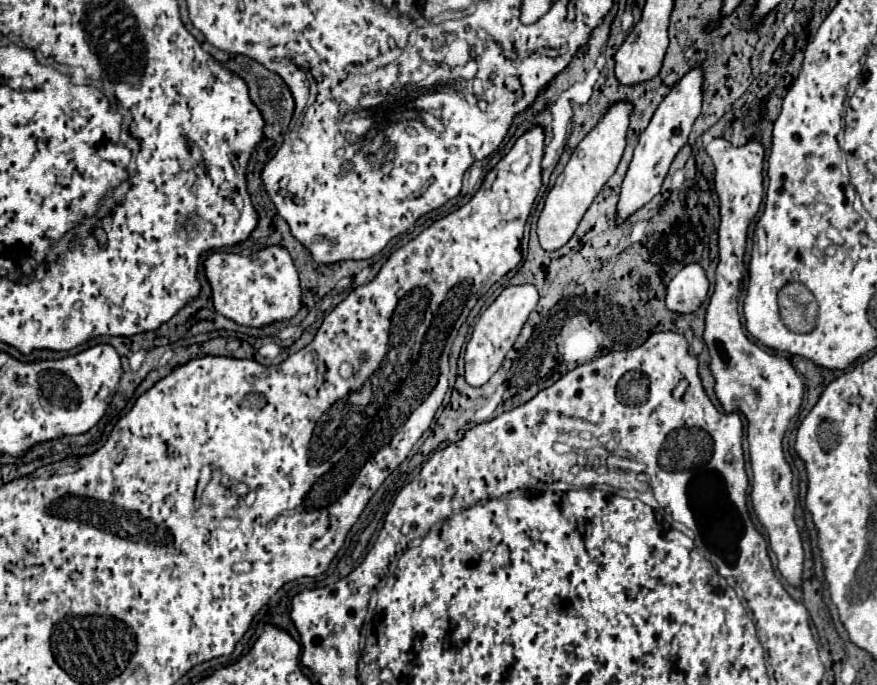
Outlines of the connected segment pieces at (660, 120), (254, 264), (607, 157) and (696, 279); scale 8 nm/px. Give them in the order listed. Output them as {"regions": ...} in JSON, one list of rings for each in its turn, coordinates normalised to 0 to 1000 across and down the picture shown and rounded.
{"regions":[[[[798,98],[787,101],[769,127],[766,133],[757,142],[757,147],[750,153],[741,182],[732,191],[727,212],[723,218],[723,229],[718,238],[718,247],[714,253],[714,261],[709,267],[707,279],[707,293],[705,293],[705,314],[702,323],[709,326],[714,317],[718,317],[725,305],[734,302],[746,285],[753,282],[753,273],[757,267],[757,258],[762,253],[762,244],[771,223],[782,212],[784,197],[789,191],[789,182],[794,171],[798,168],[800,156],[800,115],[803,107]]],[[[319,358],[296,364],[285,375],[269,369],[239,369],[233,393],[242,419],[244,451],[271,474],[303,477],[315,469],[333,466],[342,454],[340,396],[331,369]]],[[[718,147],[698,150],[691,159],[691,165],[686,168],[686,174],[682,177],[682,182],[659,209],[648,241],[636,255],[632,273],[625,279],[623,293],[620,293],[620,305],[618,305],[616,320],[613,320],[613,349],[623,366],[634,366],[650,352],[661,320],[666,317],[666,311],[675,299],[677,288],[684,282],[689,267],[702,250],[702,244],[709,232],[712,215],[714,215],[714,191],[716,191],[721,159],[723,159],[723,153]]],[[[796,384],[782,387],[759,419],[759,445],[769,457],[791,457],[807,431],[807,407]]]]}

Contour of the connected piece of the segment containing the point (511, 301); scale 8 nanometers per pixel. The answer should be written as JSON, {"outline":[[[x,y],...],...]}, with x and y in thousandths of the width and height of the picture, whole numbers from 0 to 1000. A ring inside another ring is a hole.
{"outline":[[[600,413],[600,416],[591,416],[591,419],[577,419],[566,434],[566,439],[547,460],[547,466],[538,483],[538,492],[534,498],[531,518],[529,518],[531,556],[536,562],[547,565],[568,542],[568,536],[572,533],[577,515],[584,509],[586,498],[591,495],[595,474],[600,472],[604,454],[611,448],[611,442],[613,442],[613,425],[609,416]]]}

